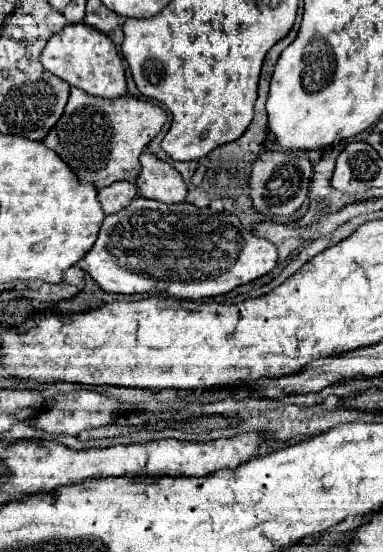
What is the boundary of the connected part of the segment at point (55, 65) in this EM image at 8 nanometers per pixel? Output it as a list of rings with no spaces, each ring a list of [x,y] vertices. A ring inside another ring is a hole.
[[[83,23],[67,25],[59,35],[53,35],[41,53],[41,63],[51,73],[55,73],[63,81],[67,81],[71,87],[79,87],[79,89],[87,91],[89,95],[97,95],[97,97],[105,97],[105,99],[115,99],[115,97],[127,95],[125,67],[123,67],[123,61],[115,49],[113,41],[105,33],[101,33],[89,25],[83,25]]]

